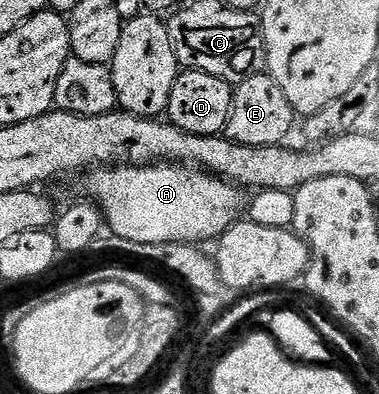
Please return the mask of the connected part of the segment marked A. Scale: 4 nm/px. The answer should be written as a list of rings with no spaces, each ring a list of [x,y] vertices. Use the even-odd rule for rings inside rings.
[[[156,163],[154,165],[117,165],[114,167],[95,167],[86,174],[87,177],[87,193],[92,202],[97,203],[98,208],[103,214],[103,219],[106,228],[110,230],[116,237],[123,240],[132,241],[133,243],[207,243],[212,239],[222,237],[224,231],[241,217],[241,205],[239,209],[239,193],[240,190],[236,186],[226,182],[221,177],[216,177],[215,174],[206,172],[198,167],[192,167],[182,163]]]

